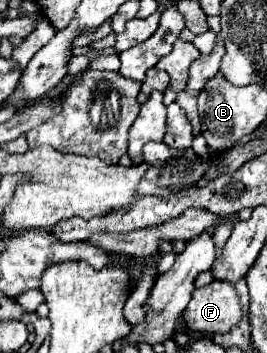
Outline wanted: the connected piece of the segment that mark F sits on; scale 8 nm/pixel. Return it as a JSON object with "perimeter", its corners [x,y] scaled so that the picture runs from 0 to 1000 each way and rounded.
{"perimeter":[[[798,796],[723,824],[723,841],[685,881],[685,909],[708,932],[813,949],[858,943],[910,904],[888,819],[850,796]]]}

